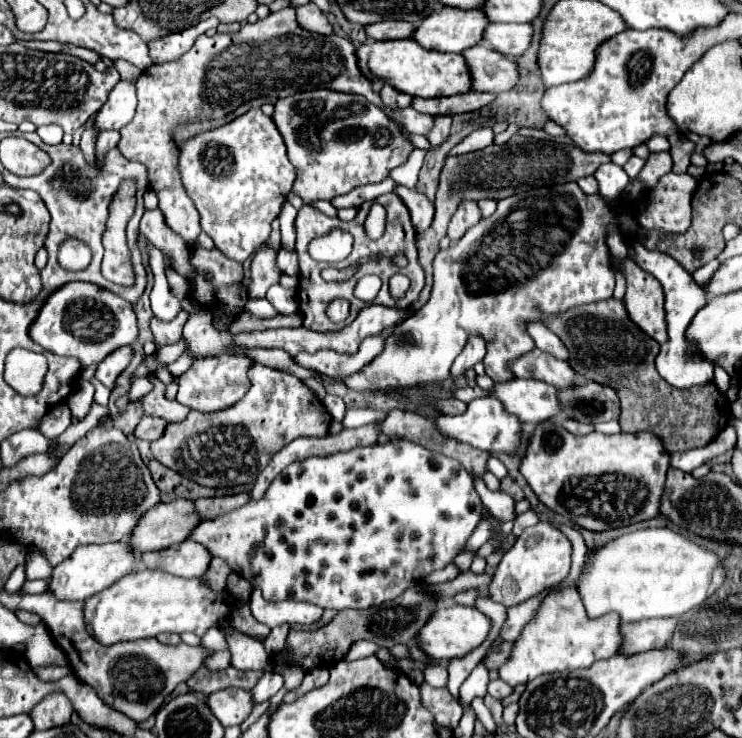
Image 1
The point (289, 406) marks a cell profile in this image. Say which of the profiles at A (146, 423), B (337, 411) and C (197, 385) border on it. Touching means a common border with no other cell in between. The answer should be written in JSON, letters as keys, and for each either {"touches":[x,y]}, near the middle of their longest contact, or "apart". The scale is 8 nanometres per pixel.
{"A":{"touches":[162,434]},"B":{"touches":[327,409]},"C":{"touches":[230,405]}}

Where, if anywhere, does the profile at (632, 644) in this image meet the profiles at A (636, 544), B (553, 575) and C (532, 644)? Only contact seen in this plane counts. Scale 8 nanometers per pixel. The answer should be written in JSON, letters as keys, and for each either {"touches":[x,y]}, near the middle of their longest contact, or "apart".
{"A":{"touches":[650,617]},"B":"apart","C":{"touches":[622,636]}}

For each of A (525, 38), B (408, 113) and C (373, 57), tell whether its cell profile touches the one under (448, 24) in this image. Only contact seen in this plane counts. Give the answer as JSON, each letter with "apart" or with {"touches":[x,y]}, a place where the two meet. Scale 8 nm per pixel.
{"A":{"touches":[484,32]},"B":"apart","C":{"touches":[434,49]}}

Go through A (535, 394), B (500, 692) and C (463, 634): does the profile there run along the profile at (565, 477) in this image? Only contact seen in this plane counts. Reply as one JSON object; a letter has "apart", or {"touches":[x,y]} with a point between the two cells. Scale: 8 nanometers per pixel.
{"A":{"touches":[545,420]},"B":"apart","C":"apart"}

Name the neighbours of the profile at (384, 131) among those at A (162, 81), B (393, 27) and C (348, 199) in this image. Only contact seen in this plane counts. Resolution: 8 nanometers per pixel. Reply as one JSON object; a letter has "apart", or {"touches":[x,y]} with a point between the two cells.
{"A":{"touches":[340,92]},"B":"apart","C":{"touches":[358,186]}}

